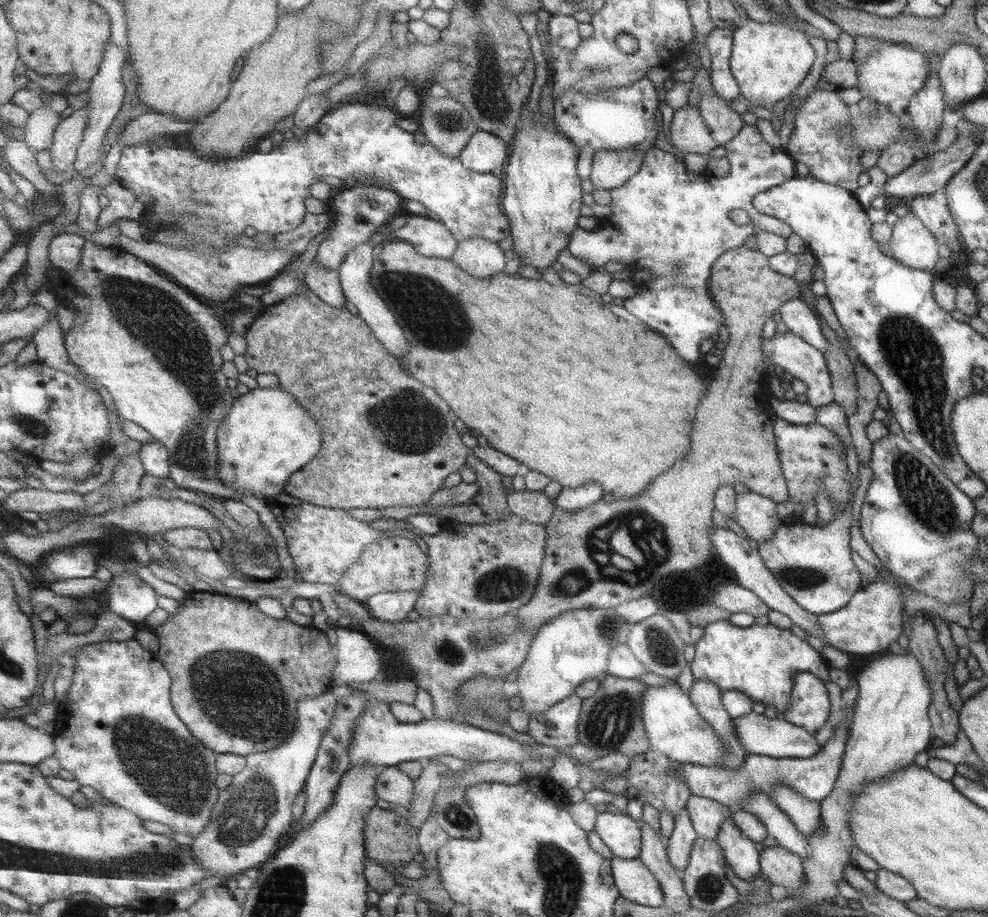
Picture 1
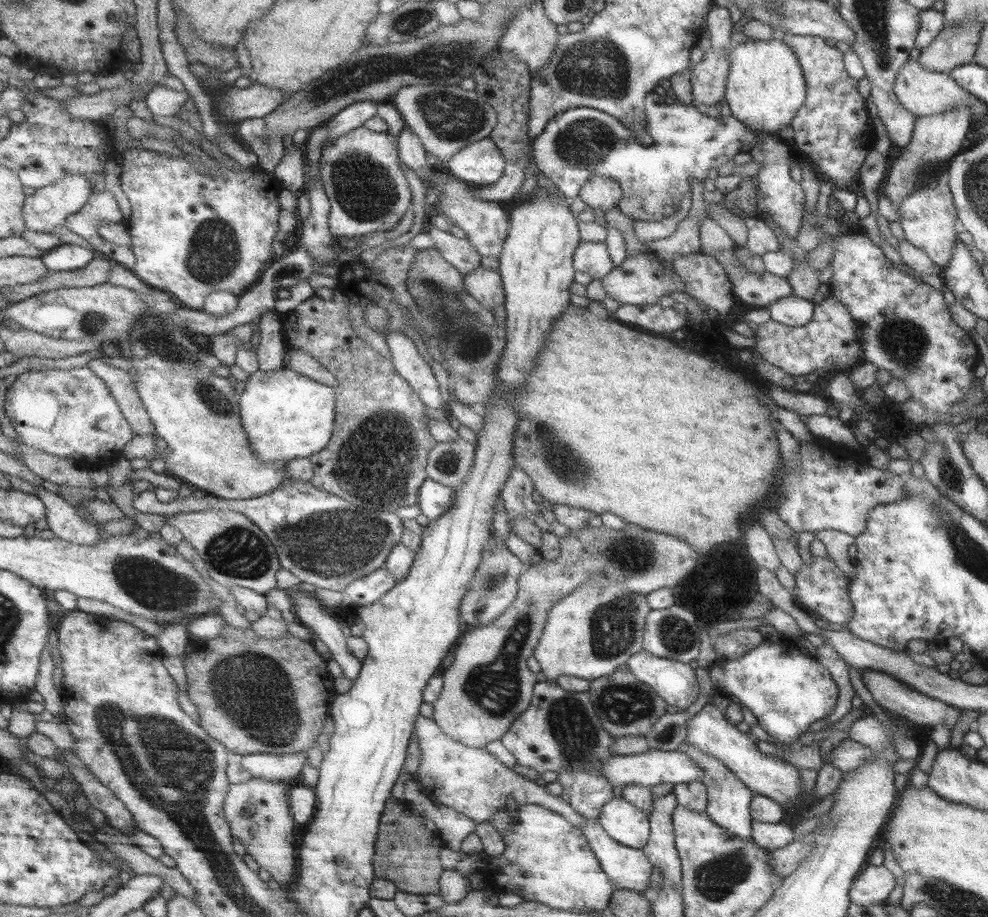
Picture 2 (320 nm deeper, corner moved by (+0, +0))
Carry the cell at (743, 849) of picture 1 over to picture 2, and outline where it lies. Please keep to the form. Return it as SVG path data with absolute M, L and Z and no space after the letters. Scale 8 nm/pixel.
M687 741L680 744L679 749L686 754L702 770L700 781L706 788L706 809L707 816L729 834L748 841L751 834L752 818L750 817L750 802L753 791L750 791L744 782L741 782L731 771L715 757L709 756L706 752L699 750Z

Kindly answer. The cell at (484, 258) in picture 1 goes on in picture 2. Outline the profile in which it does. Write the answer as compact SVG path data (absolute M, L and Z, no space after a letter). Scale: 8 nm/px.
M479 267L467 274L466 290L479 302L482 302L489 310L495 310L503 302L503 291L499 273L491 269Z

